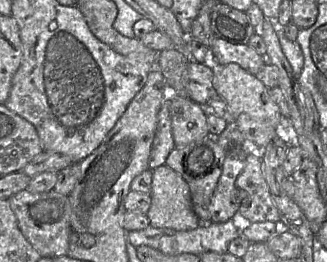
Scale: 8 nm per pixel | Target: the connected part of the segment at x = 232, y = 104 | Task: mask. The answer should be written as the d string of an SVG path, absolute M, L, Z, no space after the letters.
M229 63L214 70L214 89L232 112L235 126L243 135L249 151L254 151L263 162L264 149L276 135L275 128L282 117L279 106L269 93L269 88L238 64Z

